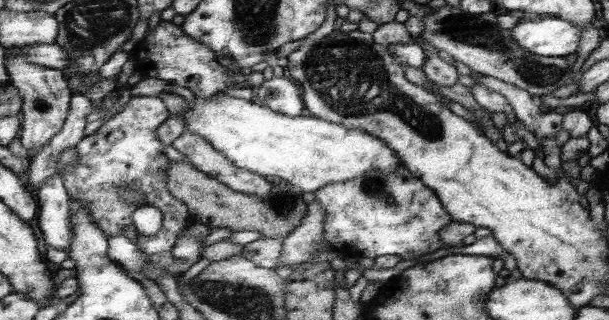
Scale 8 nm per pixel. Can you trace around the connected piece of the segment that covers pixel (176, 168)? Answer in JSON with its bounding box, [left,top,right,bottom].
[167,160,307,237]

